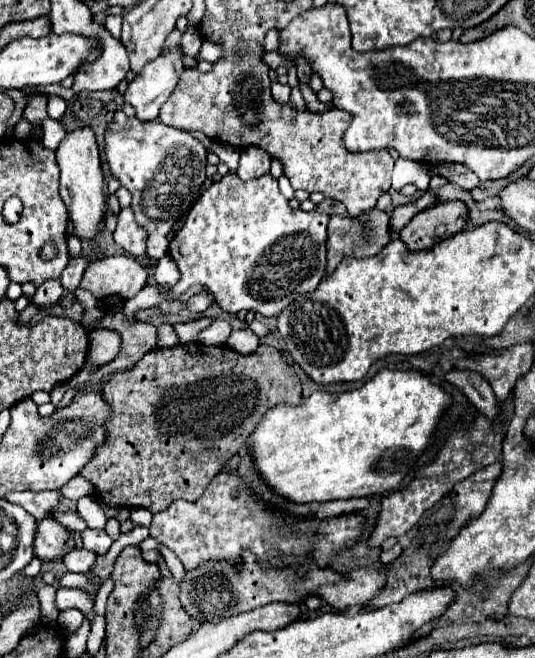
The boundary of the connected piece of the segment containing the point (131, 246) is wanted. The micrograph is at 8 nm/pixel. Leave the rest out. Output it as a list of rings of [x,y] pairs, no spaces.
[[[124,208],[118,216],[114,240],[118,246],[122,246],[132,256],[144,256],[146,254],[146,228],[136,224],[134,212],[130,208]]]

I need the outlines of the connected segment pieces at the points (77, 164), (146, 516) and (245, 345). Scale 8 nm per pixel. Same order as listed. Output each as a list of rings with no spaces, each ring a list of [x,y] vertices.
[[[84,126],[84,128],[68,134],[62,140],[60,148],[56,150],[56,158],[58,158],[60,172],[62,172],[60,196],[66,204],[68,218],[74,226],[74,234],[80,240],[94,242],[100,232],[104,214],[106,214],[106,194],[104,194],[104,174],[102,174],[102,166],[100,166],[100,152],[98,152],[98,144],[96,144],[92,128]]]
[[[132,508],[130,511],[130,520],[137,525],[149,527],[152,517],[152,513],[145,508]]]
[[[232,330],[232,334],[230,334],[230,338],[228,338],[226,344],[232,350],[240,352],[240,354],[252,354],[260,346],[260,340],[250,330]]]

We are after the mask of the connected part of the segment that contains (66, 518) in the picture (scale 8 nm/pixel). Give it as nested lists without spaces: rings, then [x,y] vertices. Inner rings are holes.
[[[52,512],[50,518],[58,520],[62,526],[66,526],[68,530],[83,531],[87,528],[84,518],[78,512]]]

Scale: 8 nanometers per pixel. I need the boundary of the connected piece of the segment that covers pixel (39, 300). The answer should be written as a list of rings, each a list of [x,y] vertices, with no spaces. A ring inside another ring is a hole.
[[[48,280],[36,290],[32,302],[38,304],[38,306],[54,306],[54,304],[60,302],[62,292],[64,292],[64,288],[62,288],[62,284],[58,280]]]

